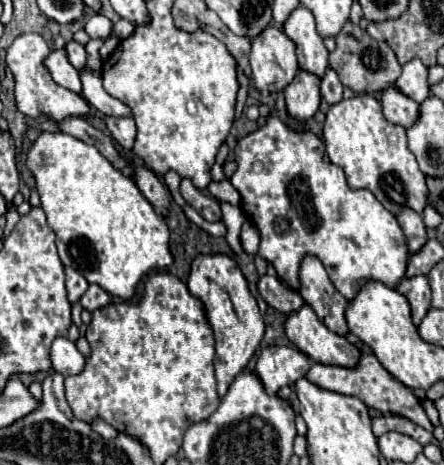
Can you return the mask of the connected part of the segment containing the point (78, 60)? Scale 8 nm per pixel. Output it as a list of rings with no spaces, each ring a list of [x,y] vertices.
[[[65,42],[65,52],[67,52],[67,58],[71,62],[71,66],[75,70],[81,70],[85,66],[85,60],[87,60],[87,54],[85,54],[85,48],[79,46],[77,42]]]

